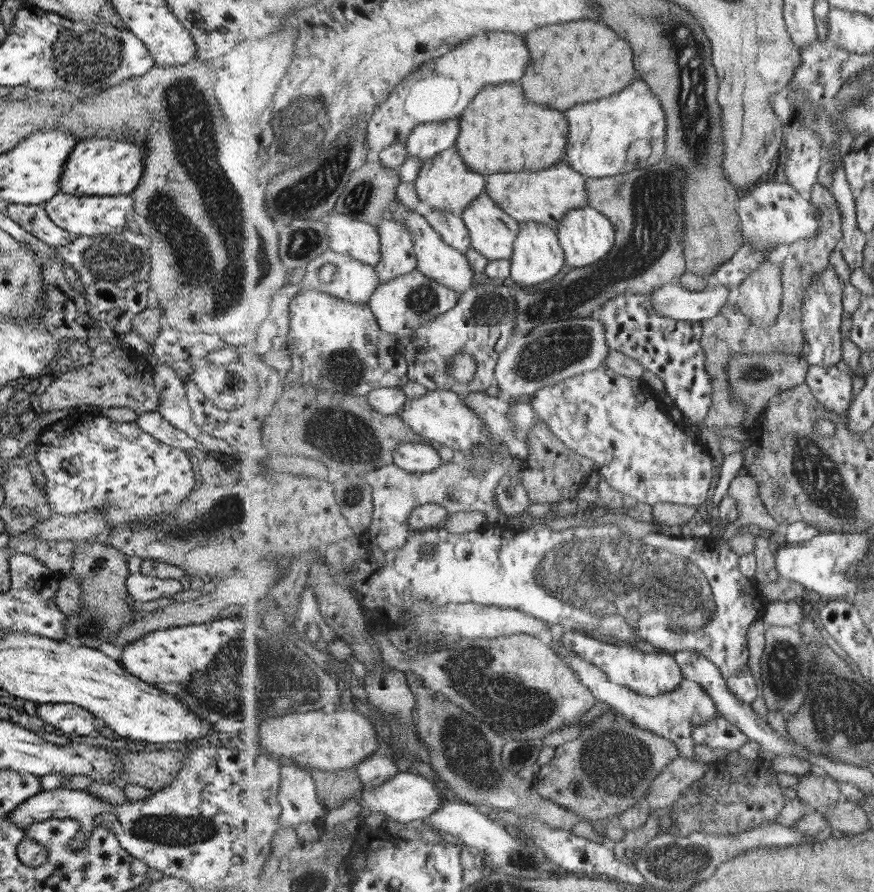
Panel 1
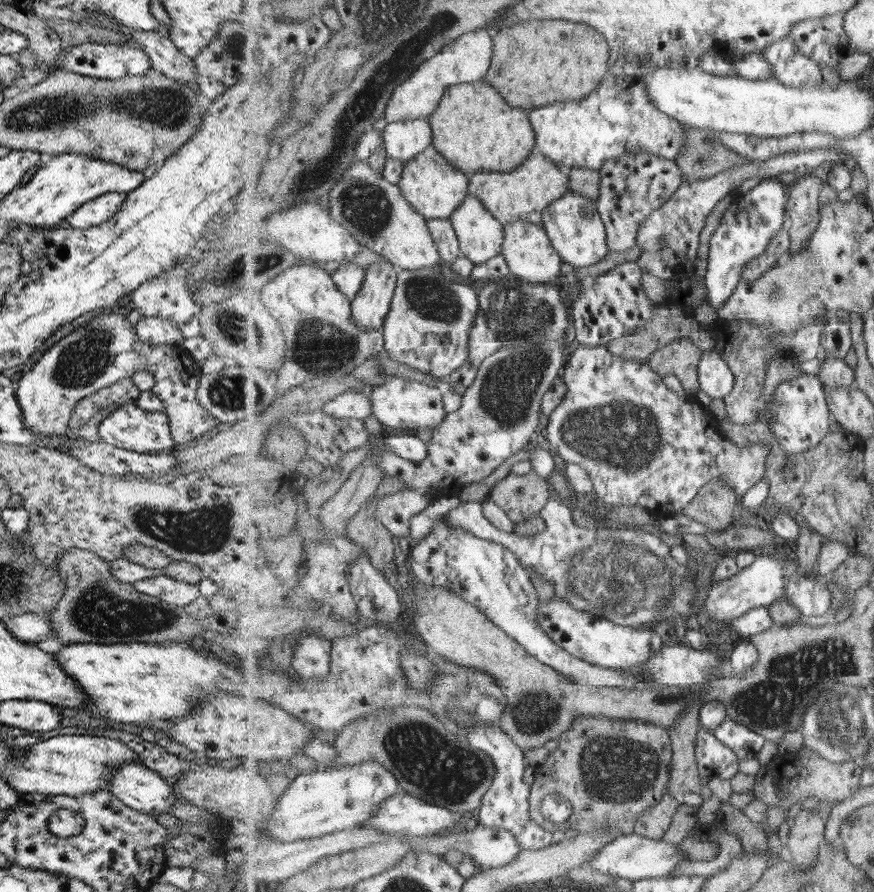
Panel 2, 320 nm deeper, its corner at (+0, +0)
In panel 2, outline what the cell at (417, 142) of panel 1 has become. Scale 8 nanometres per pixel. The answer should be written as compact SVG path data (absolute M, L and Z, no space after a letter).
M428 119L391 123L383 132L388 156L406 164L434 145L434 140L433 128Z

